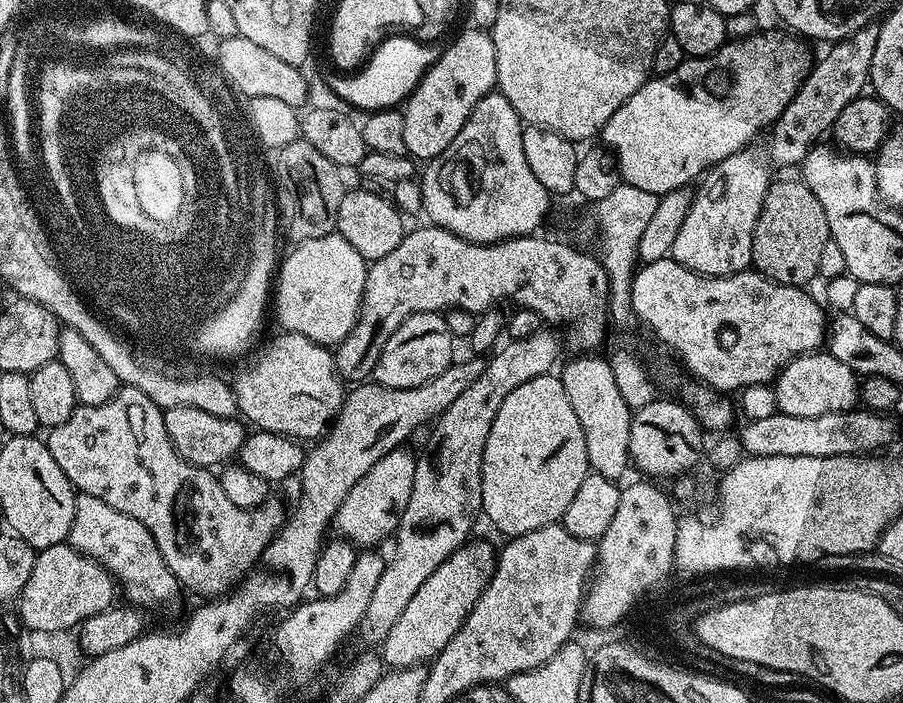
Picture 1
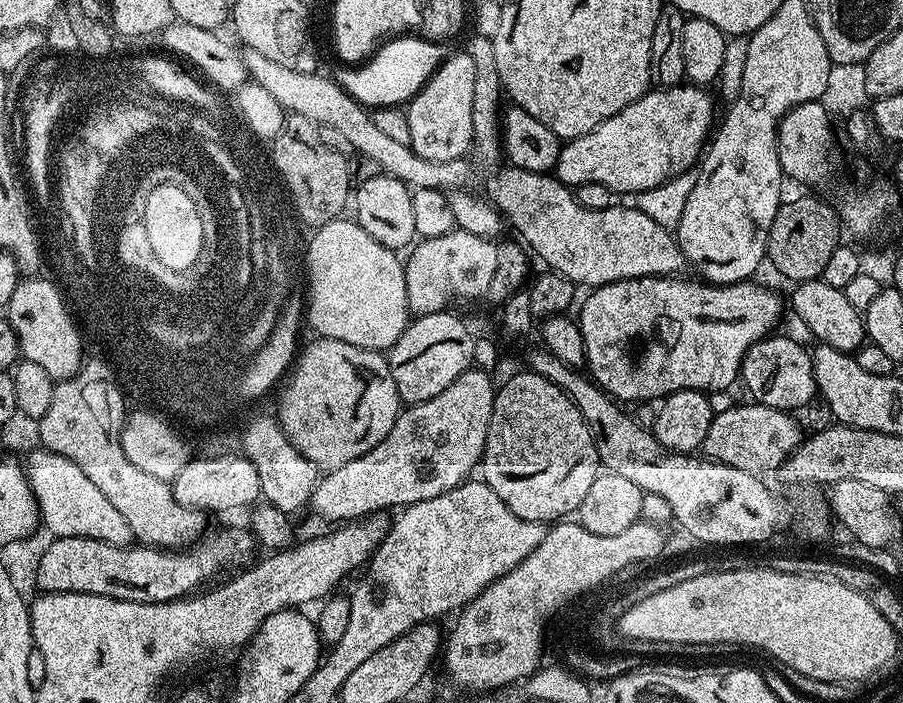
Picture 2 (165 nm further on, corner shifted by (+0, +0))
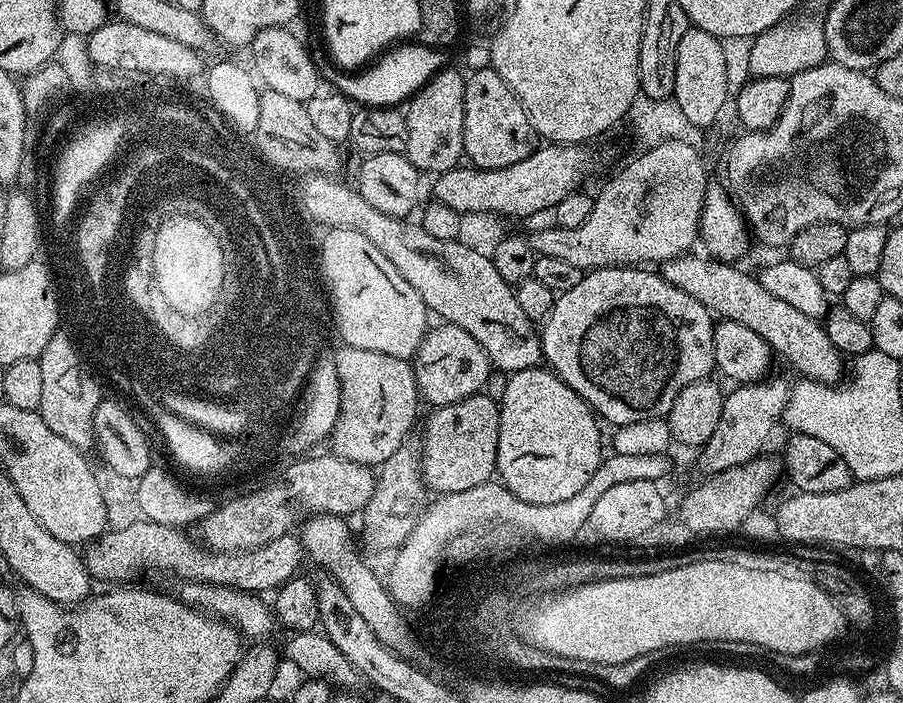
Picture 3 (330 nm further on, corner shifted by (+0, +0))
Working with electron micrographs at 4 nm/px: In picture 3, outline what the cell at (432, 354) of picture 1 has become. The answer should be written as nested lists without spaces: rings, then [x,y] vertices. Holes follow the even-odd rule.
[[[440,322],[429,327],[414,357],[416,387],[419,395],[429,400],[429,405],[441,408],[454,402],[462,402],[467,396],[484,392],[484,383],[494,371],[486,350],[458,326]]]

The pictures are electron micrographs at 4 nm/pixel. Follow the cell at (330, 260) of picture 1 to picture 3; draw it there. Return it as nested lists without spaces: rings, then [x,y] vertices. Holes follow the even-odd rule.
[[[334,228],[327,234],[318,251],[318,268],[327,270],[326,283],[332,284],[339,296],[337,326],[339,339],[347,347],[390,354],[411,361],[430,327],[430,313],[418,290],[398,274],[398,269],[381,260],[378,246],[349,228]]]

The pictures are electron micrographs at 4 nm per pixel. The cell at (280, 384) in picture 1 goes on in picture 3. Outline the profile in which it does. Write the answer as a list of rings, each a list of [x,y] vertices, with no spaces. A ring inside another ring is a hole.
[[[347,346],[341,347],[336,356],[337,370],[341,378],[341,412],[340,419],[333,429],[330,437],[331,451],[337,456],[346,458],[350,462],[358,462],[359,464],[367,464],[369,466],[379,466],[386,462],[386,458],[390,458],[390,454],[394,454],[394,450],[398,450],[398,446],[402,446],[404,440],[409,439],[412,423],[416,420],[416,400],[418,401],[418,389],[416,387],[416,374],[413,365],[406,360],[399,360],[390,354],[378,354],[374,350],[358,350]]]

